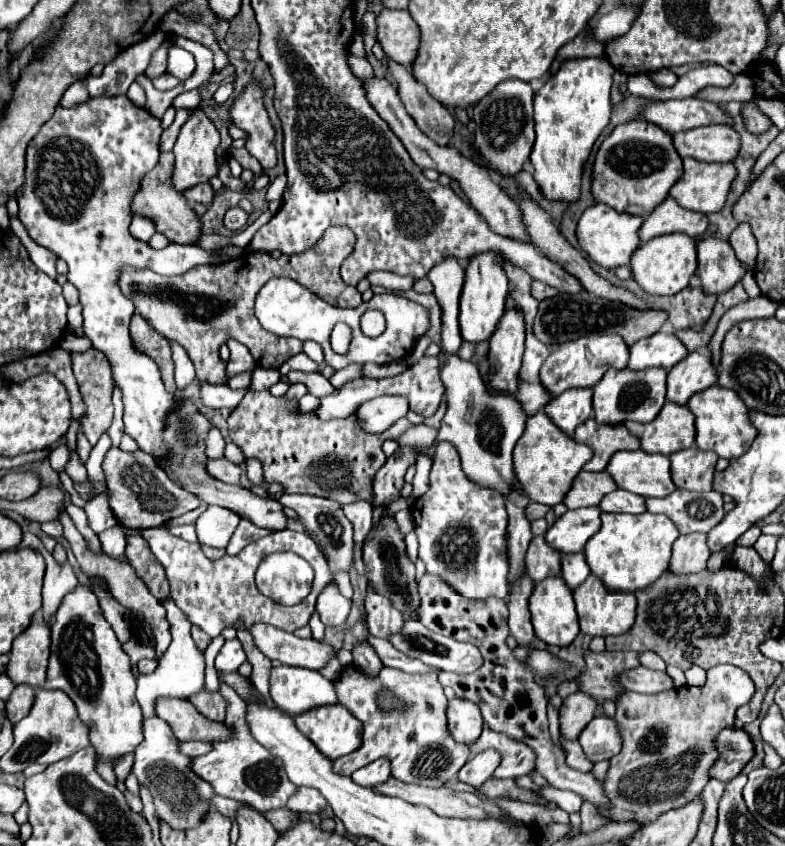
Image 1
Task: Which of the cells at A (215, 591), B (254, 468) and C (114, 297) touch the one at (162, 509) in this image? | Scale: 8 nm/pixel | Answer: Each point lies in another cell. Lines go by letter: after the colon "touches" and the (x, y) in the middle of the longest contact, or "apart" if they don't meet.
A: touches (149, 527)
B: apart
C: touches (153, 458)

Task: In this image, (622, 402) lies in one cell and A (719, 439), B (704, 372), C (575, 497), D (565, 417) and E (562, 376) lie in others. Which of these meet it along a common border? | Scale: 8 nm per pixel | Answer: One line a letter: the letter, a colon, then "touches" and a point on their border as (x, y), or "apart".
A: apart
B: touches (665, 385)
C: apart
D: touches (591, 399)
E: touches (606, 372)

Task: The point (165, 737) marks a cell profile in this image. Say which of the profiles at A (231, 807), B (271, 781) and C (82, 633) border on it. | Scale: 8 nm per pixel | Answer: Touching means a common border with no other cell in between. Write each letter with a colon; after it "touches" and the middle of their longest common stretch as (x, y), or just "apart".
A: touches (210, 800)
B: touches (200, 777)
C: touches (142, 734)

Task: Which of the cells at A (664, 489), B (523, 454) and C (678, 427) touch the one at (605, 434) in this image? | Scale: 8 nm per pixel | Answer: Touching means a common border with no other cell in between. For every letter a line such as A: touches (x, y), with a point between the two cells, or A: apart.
A: touches (619, 451)
B: touches (586, 445)
C: touches (633, 435)

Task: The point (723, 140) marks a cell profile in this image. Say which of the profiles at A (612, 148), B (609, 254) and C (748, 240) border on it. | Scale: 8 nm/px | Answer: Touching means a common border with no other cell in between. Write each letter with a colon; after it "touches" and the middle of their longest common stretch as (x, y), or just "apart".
A: touches (676, 148)
B: apart
C: apart

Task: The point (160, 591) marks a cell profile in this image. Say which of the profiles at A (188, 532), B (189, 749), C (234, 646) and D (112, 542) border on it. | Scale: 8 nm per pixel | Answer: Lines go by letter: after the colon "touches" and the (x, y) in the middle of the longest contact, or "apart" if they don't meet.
A: apart
B: apart
C: apart
D: touches (125, 545)

